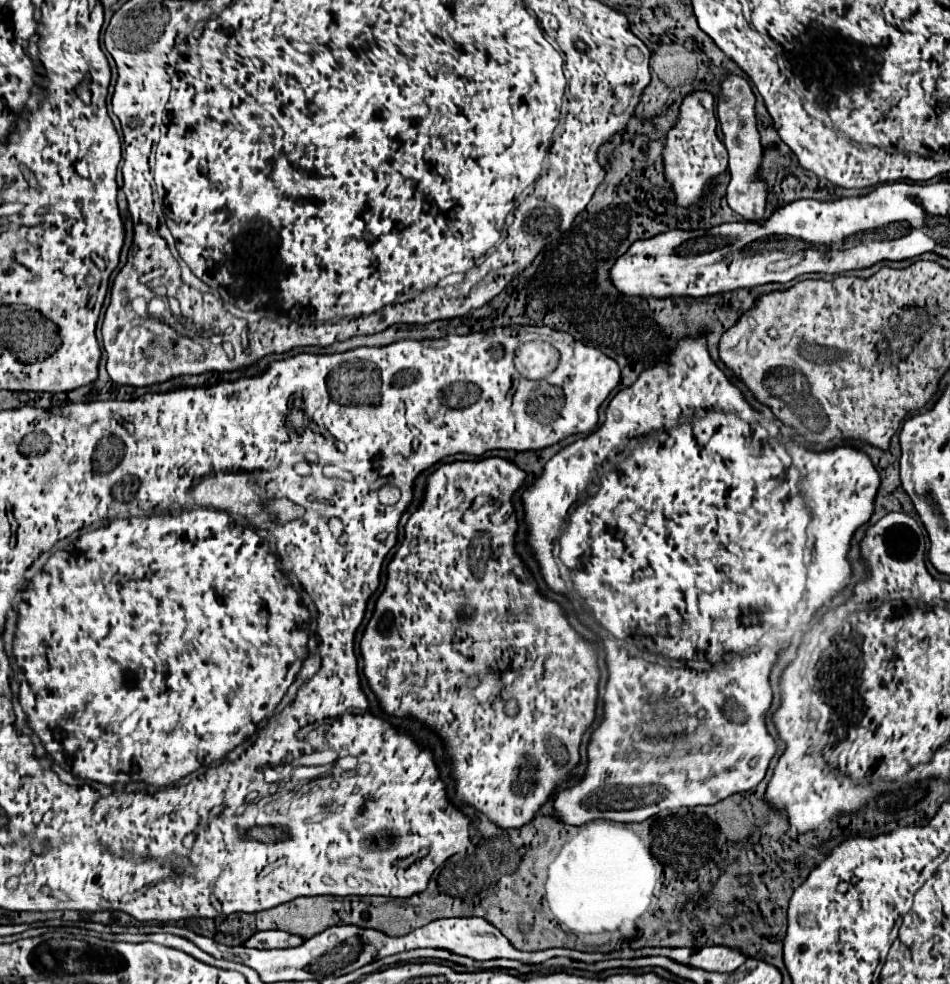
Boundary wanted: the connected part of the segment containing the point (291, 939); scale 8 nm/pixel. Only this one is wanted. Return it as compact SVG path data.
M257 931L251 937L251 945L255 949L277 949L277 947L295 947L299 943L303 943L303 939L299 935L293 933L285 933L285 931Z

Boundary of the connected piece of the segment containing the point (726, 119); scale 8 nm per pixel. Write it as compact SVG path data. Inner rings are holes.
M729 75L727 81L723 83L719 105L717 105L717 117L725 135L723 143L729 153L729 171L731 171L731 181L727 187L729 207L747 221L761 221L765 217L769 185L761 175L763 147L761 147L761 137L755 121L755 95L743 77Z

